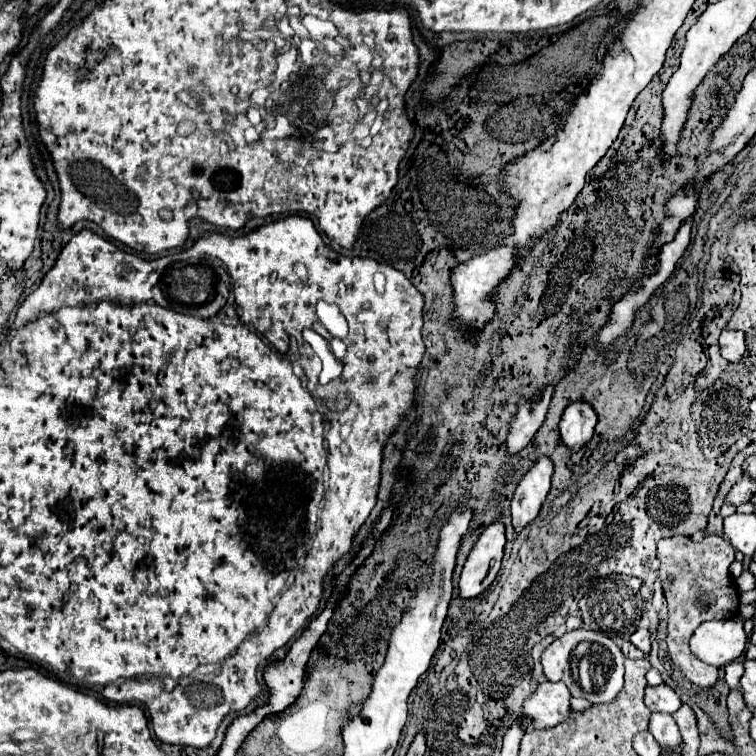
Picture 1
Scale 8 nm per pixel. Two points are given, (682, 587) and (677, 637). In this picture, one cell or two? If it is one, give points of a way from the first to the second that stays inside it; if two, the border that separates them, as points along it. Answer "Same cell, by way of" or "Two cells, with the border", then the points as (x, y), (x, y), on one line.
Same cell, by way of (681, 622), (680, 634)

